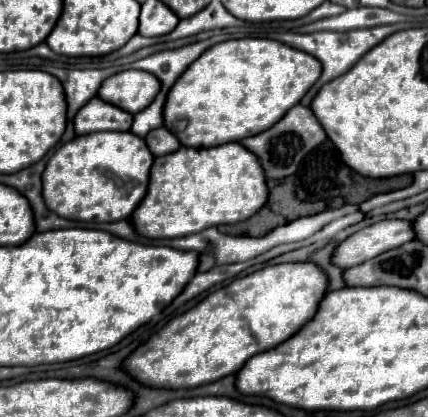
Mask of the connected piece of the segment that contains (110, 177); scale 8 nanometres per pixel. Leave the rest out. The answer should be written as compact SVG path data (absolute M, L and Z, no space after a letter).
M93 132L85 136L75 136L67 144L55 150L49 158L47 168L41 176L43 180L43 200L45 206L67 218L77 222L117 222L127 220L139 200L143 200L143 192L147 192L147 172L151 170L151 152L143 144L143 138L135 136L133 132Z

